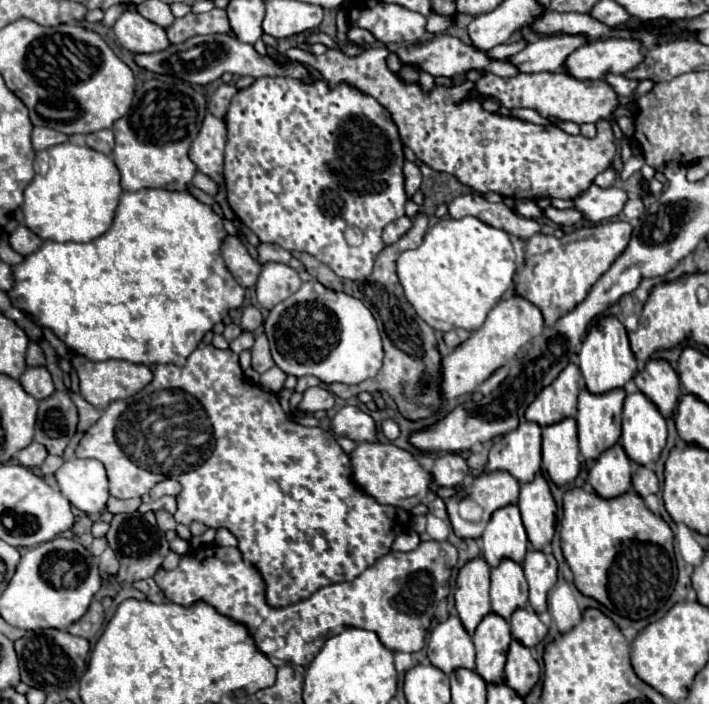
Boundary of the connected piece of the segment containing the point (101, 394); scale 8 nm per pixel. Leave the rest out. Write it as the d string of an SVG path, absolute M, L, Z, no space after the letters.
M76 356L72 360L72 366L76 368L78 378L80 378L80 396L86 402L90 402L92 406L96 406L98 410L104 410L114 400L122 400L122 398L134 396L136 392L140 392L152 380L152 372L150 372L148 366L144 366L144 364L132 364L132 362L124 362L124 360L92 362L88 358Z

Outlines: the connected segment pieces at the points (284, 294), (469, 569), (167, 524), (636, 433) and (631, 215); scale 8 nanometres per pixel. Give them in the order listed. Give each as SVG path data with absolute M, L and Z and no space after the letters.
M268 262L262 266L262 272L256 282L258 304L270 310L278 302L294 294L300 286L302 286L302 280L294 268L280 262Z
M474 558L458 570L456 578L456 610L466 626L468 634L474 634L480 620L492 610L490 608L490 566L484 558Z
M158 510L158 512L156 512L156 518L158 518L158 528L162 528L164 532L176 528L176 520L174 520L174 516L172 516L170 512Z
M642 392L628 394L622 413L620 442L636 464L652 464L666 446L666 420Z
M628 198L628 202L626 202L622 212L624 212L624 216L628 220L634 220L634 218L638 218L642 214L642 210L644 210L644 204L642 204L640 198Z

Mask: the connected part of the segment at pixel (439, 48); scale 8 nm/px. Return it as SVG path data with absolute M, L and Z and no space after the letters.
M440 34L440 36L434 36L430 42L426 44L416 44L416 46L400 46L398 48L398 56L404 64L410 64L414 66L418 72L430 72L432 76L456 76L456 74L462 74L470 68L476 68L480 72L492 72L496 76L502 76L502 78L510 78L510 76L518 76L520 70L508 60L494 60L486 54L482 54L482 50L474 50L474 46L466 46L462 44L458 38L454 36L448 36L448 34Z

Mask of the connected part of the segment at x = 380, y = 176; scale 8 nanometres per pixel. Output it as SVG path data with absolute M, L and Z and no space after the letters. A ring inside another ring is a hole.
M262 76L252 86L240 90L232 98L224 120L228 126L228 144L226 144L226 156L224 156L224 188L226 188L228 204L234 210L234 214L260 238L260 242L272 242L282 246L284 250L308 252L314 258L318 258L322 264L326 264L340 278L348 278L348 280L368 278L374 268L374 260L378 252L384 248L384 242L382 242L384 226L404 214L404 204L408 200L404 192L404 174L402 174L404 152L400 148L398 126L390 118L390 112L376 98L362 94L356 86L350 86L346 82L340 82L338 86L330 90L328 82L322 78L304 82L300 78L290 78L290 76Z

